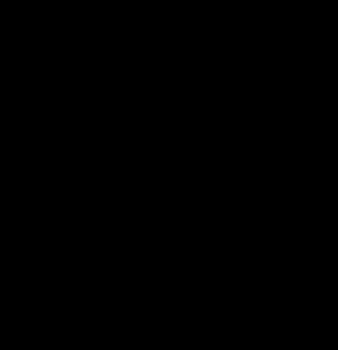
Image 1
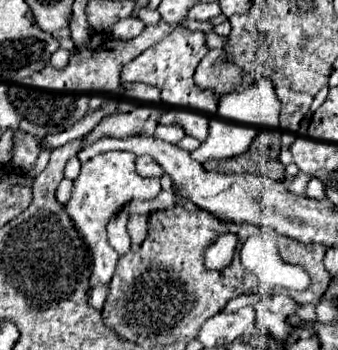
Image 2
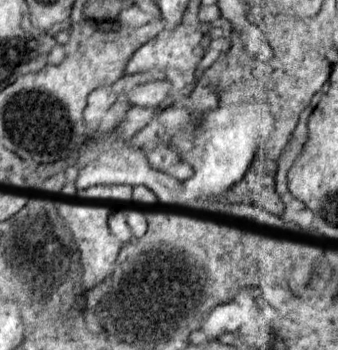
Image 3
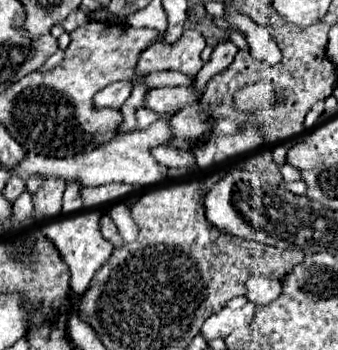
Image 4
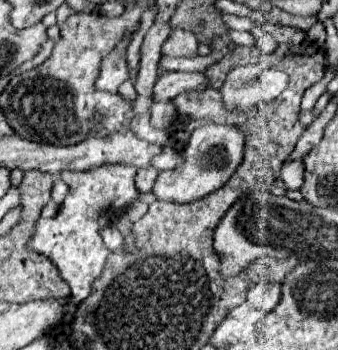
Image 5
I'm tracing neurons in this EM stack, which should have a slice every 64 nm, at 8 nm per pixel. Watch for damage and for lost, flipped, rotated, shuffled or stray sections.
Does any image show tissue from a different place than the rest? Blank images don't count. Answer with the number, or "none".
none

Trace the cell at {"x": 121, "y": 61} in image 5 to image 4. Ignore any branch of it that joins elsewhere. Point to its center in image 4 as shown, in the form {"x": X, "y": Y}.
{"x": 112, "y": 97}

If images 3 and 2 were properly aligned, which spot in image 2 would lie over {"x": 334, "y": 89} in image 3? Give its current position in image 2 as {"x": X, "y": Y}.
{"x": 333, "y": 94}

